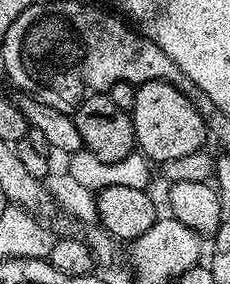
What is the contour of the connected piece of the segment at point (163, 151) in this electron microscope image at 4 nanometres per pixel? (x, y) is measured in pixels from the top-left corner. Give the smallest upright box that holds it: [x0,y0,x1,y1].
[131,81,208,163]

